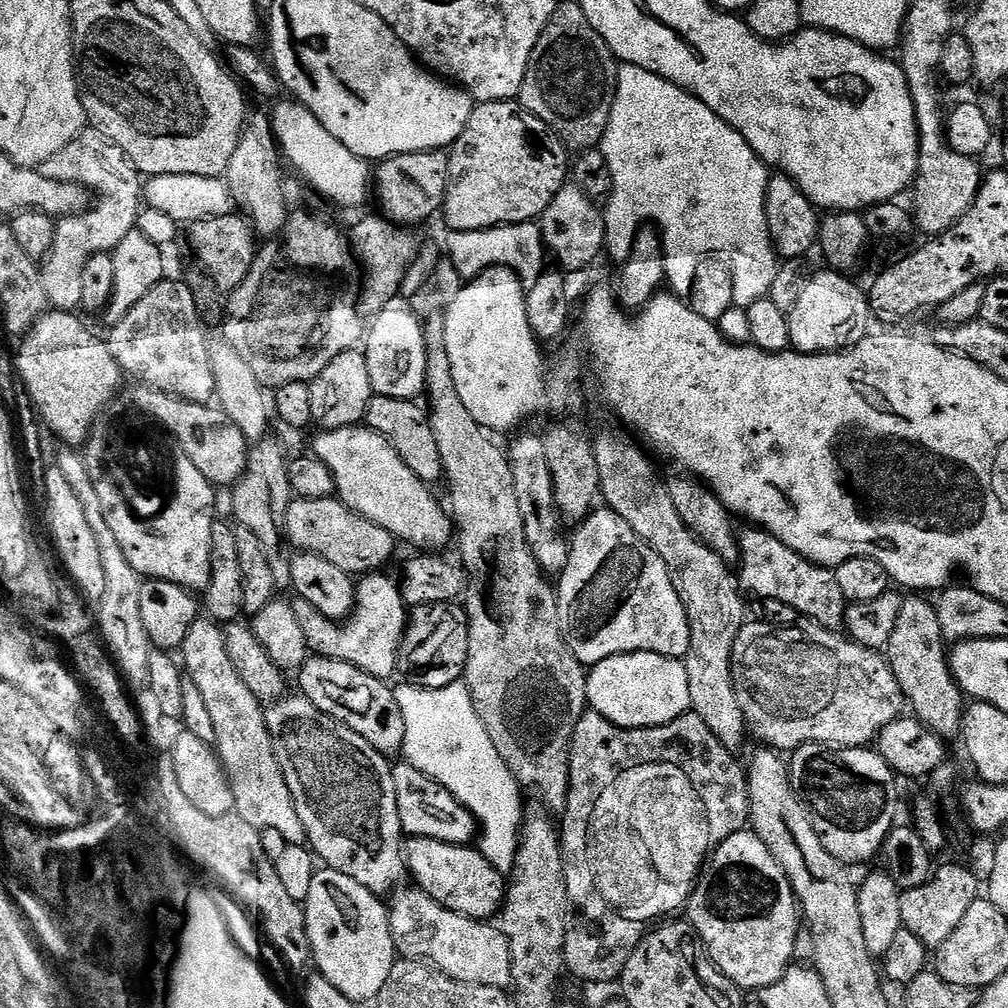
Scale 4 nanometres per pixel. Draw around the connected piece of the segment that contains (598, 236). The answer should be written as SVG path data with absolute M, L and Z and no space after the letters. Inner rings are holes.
M568 182L558 194L554 194L554 202L546 206L543 216L538 221L541 234L544 238L545 249L550 253L551 259L556 259L565 273L580 272L588 268L600 252L605 251L604 246L604 213L598 207L597 201L590 199L575 184Z

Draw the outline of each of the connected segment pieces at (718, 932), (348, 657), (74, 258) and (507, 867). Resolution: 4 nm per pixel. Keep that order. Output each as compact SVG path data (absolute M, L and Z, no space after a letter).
M751 830L735 832L726 842L711 853L706 867L701 871L692 895L686 905L687 923L696 930L699 943L708 947L708 956L720 967L720 972L732 984L740 988L765 988L793 963L794 942L798 931L798 905L796 895L792 893L790 882L774 854L766 850L766 842L758 838Z
M377 570L365 575L355 585L355 607L343 622L324 617L316 612L314 606L303 602L293 603L292 609L302 626L302 634L306 634L309 649L315 655L341 660L366 674L387 681L388 676L397 675L400 645L404 643L410 612L400 593L399 583L383 576L384 574L383 571Z
M95 130L81 132L66 146L62 146L58 154L46 158L38 170L54 182L83 184L95 195L96 192L100 195L97 200L95 197L88 211L56 220L54 246L42 261L40 270L49 305L58 311L75 313L81 307L82 296L86 292L87 263L90 258L113 253L126 234L136 230L142 211L142 176L133 168L122 149Z
M407 682L401 685L395 689L395 694L406 726L403 759L450 790L450 794L466 806L478 825L479 852L500 873L511 873L524 816L520 810L522 789L506 762L502 762L502 754L494 750L490 734L486 734L486 726L482 726L474 710L467 685L450 688L419 688Z

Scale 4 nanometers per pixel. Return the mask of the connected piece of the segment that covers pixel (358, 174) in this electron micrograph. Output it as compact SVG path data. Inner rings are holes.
M291 102L280 104L276 113L271 113L272 131L283 159L317 192L325 196L332 204L340 208L356 208L370 196L370 164L369 161L356 156L314 114L305 104ZM369 168L369 172L368 172Z

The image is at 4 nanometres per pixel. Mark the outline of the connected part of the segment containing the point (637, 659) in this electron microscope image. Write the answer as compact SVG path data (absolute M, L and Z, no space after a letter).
M627 652L625 656L606 658L591 665L587 678L591 711L602 714L602 718L606 718L611 724L617 724L619 728L653 728L656 725L666 725L691 711L688 674L681 659L674 660L653 652Z

